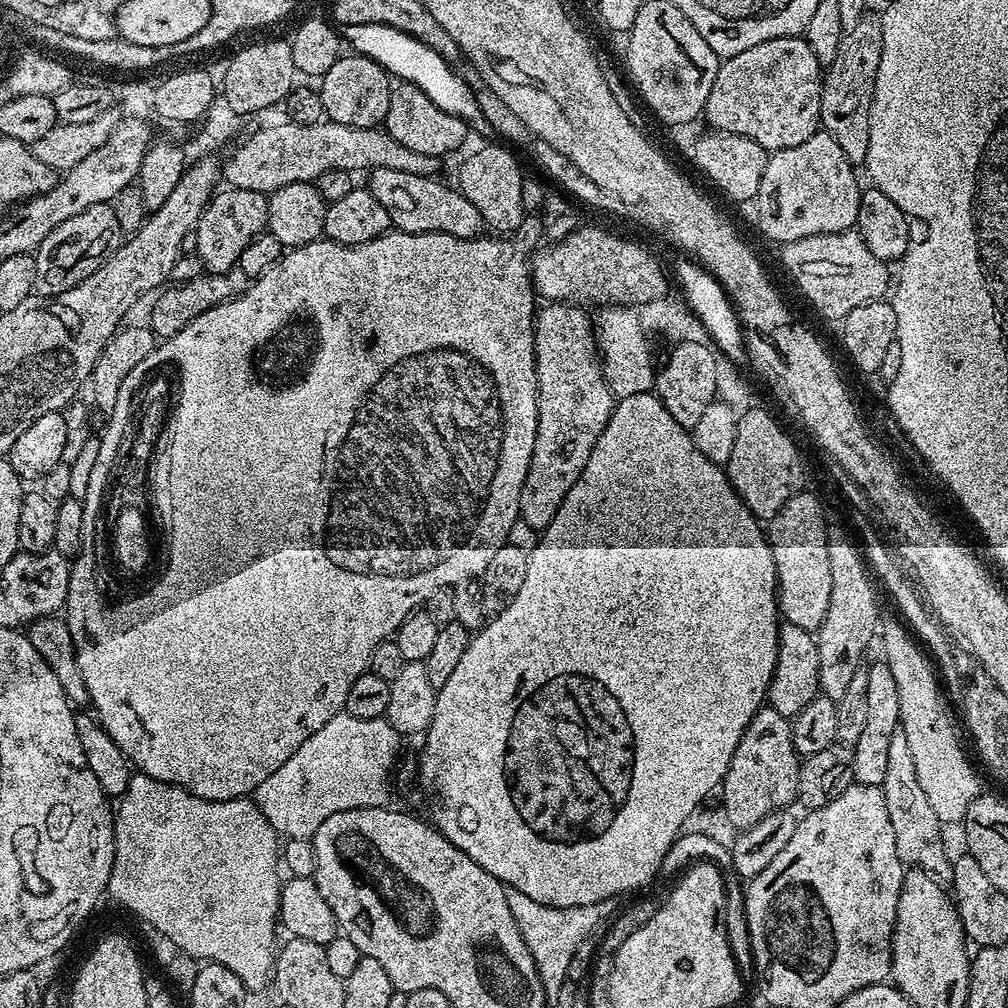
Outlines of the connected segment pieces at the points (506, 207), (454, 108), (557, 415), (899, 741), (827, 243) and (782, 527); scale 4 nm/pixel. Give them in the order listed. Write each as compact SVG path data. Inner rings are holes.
M488 144L477 152L472 152L460 164L460 184L458 190L470 202L474 202L474 210L482 214L485 225L493 233L511 234L522 226L526 209L522 202L522 184L526 172L520 169L516 156L508 148L500 144Z
M367 24L366 26L343 26L342 40L345 45L348 44L353 53L358 56L365 56L374 62L378 62L384 67L384 71L391 74L397 81L413 84L434 102L446 114L461 116L464 123L468 125L473 133L481 132L482 135L491 137L493 135L490 122L482 118L482 110L478 110L478 102L474 94L458 78L458 74L430 46L418 42L418 38L410 38L410 34L402 34L385 24Z
M548 302L537 311L534 321L538 430L534 438L534 452L530 458L526 480L520 488L520 519L537 530L543 530L560 510L562 498L568 496L570 486L574 486L574 482L578 482L578 478L583 474L586 458L592 456L602 430L606 430L606 422L610 422L612 417L614 397L604 380L604 370L598 359L594 320L583 310L585 311L583 307L573 306L568 302Z
M897 730L890 738L890 751L886 762L886 778L883 785L886 798L886 811L890 814L890 826L894 826L894 846L898 846L898 858L906 866L923 868L937 878L952 875L950 855L944 849L944 836L938 814L926 798L922 786L918 783L918 770L914 770L914 754L906 742L903 730Z
M855 230L822 234L795 240L779 249L784 268L800 292L828 320L843 321L854 306L885 299L890 292L889 265L870 254L866 242Z
M801 490L784 503L769 524L772 525L767 525L766 542L774 554L776 591L783 619L815 633L826 618L826 610L830 610L829 525L824 524L824 508L818 497Z

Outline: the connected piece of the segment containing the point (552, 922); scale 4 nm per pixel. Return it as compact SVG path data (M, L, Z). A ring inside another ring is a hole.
M517 888L507 889L506 902L510 902L510 914L514 914L514 922L518 922L518 930L522 930L522 938L534 958L545 989L548 990L563 986L576 951L583 946L584 939L599 926L600 919L607 914L609 907L607 903L603 903L555 908L542 902L534 902L534 898L526 898L526 894L522 894L522 890Z

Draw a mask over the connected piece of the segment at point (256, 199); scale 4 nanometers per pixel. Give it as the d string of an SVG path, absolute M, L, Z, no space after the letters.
M225 187L209 199L194 233L197 236L195 255L204 263L205 272L229 272L240 262L242 250L268 226L268 196L245 188Z

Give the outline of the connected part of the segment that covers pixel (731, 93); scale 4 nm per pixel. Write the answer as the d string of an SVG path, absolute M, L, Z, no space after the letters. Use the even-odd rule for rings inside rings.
M783 36L758 42L758 46L750 46L750 50L742 50L742 54L729 56L721 63L702 116L705 121L708 119L712 123L715 131L745 136L768 149L769 153L774 153L790 146L799 146L821 127L821 83L822 65L820 60L814 58L807 40L800 36Z

